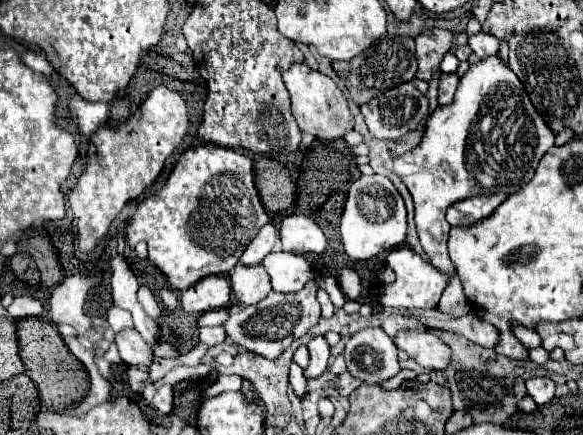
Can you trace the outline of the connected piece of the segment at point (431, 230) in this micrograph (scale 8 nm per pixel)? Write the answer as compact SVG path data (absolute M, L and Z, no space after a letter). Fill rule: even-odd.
M502 39L499 53L493 55L493 59L481 59L469 65L467 73L459 79L453 103L437 107L427 121L423 141L413 151L391 159L387 165L387 169L401 177L413 195L417 233L425 253L431 257L431 265L450 277L438 307L455 318L468 314L472 305L447 255L447 237L451 229L445 221L447 207L475 195L511 195L519 191L533 179L539 159L555 145L553 131L549 131L549 125L533 107L517 75L507 67L508 53L508 44ZM441 161L451 165L453 175L447 175L441 169ZM477 175L481 175L481 183Z

